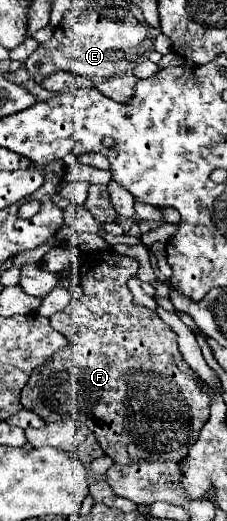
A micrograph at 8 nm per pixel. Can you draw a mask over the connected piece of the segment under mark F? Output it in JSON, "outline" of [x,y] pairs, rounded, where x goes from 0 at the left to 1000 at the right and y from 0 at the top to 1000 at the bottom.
{"outline":[[[436,482],[436,486],[401,489],[401,497],[366,509],[366,516],[357,516],[357,536],[348,536],[374,566],[366,566],[357,574],[339,574],[339,578],[313,578],[278,597],[260,597],[260,601],[242,601],[242,605],[225,608],[225,628],[251,631],[251,635],[269,635],[269,639],[304,651],[304,658],[295,658],[286,670],[260,670],[251,678],[233,678],[233,685],[216,685],[189,701],[172,701],[163,708],[145,708],[119,739],[110,739],[101,750],[93,750],[93,774],[101,774],[110,785],[163,793],[163,797],[172,797],[181,804],[198,804],[207,812],[269,808],[269,793],[383,793],[383,812],[392,812],[401,827],[419,831],[419,839],[427,839],[436,854],[463,862],[463,869],[498,877],[498,885],[533,885],[533,877],[542,877],[542,885],[559,881],[559,893],[568,893],[568,889],[612,889],[621,881],[630,881],[630,885],[789,885],[797,877],[824,873],[824,866],[833,866],[833,858],[850,854],[850,846],[868,846],[885,820],[894,820],[903,808],[921,804],[921,770],[930,770],[930,766],[921,766],[921,758],[903,758],[903,754],[885,750],[885,743],[859,735],[859,724],[868,724],[868,720],[859,720],[850,708],[833,708],[833,701],[815,697],[815,689],[806,689],[806,681],[797,681],[797,674],[789,674],[789,666],[780,666],[780,651],[771,651],[771,639],[753,635],[753,628],[727,624],[665,593],[621,589],[621,585],[595,585],[586,566],[577,566],[577,559],[568,559],[568,551],[559,551],[559,536],[568,536],[577,528],[595,528],[604,516],[612,516],[612,505],[604,505],[595,497],[551,493],[551,489],[524,489],[524,486],[498,486],[498,482]]]}

